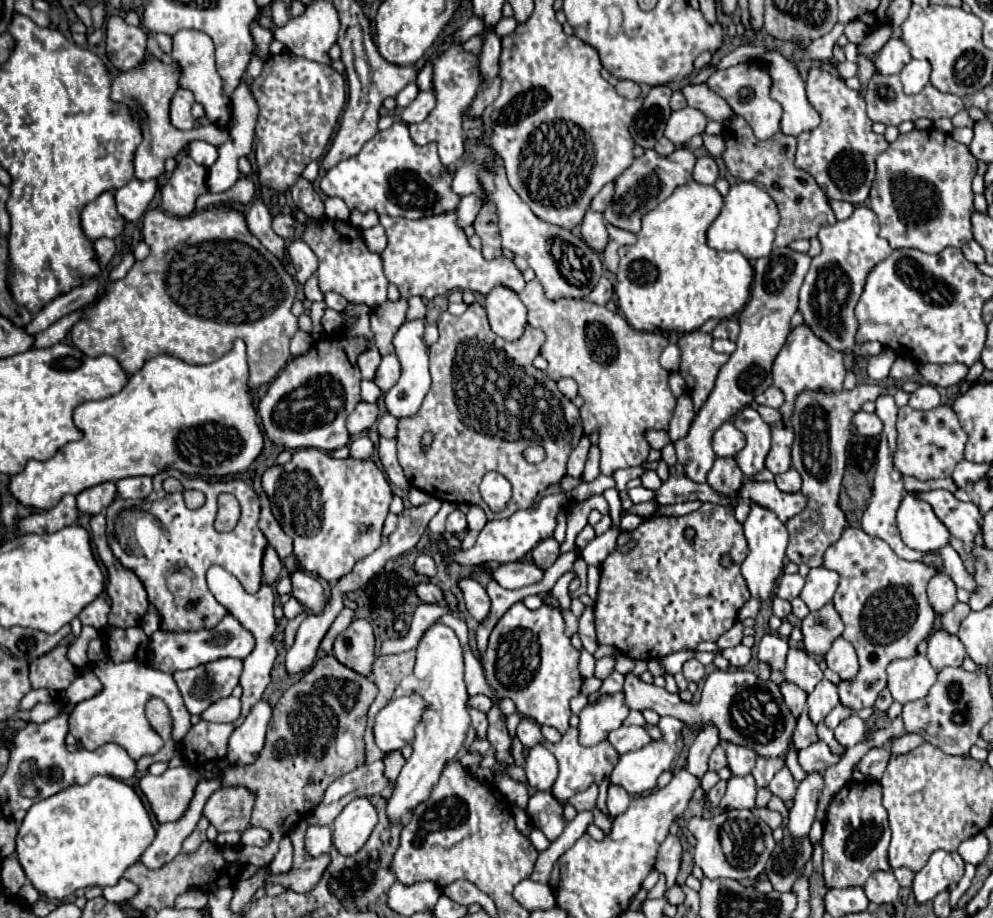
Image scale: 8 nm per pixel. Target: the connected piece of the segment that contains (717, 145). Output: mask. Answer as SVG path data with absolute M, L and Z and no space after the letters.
M702 135L704 137L704 147L708 149L708 153L712 157L722 157L722 153L726 151L726 143L722 137L712 137L712 135Z

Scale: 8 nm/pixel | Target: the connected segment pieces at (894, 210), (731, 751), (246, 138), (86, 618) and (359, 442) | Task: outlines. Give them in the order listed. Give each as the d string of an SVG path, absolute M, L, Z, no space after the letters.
M914 129L898 135L876 159L876 167L868 205L878 215L880 235L890 241L892 249L912 247L924 253L940 253L946 247L962 247L972 239L970 215L974 213L972 177L976 175L976 159L966 145L934 129Z
M726 743L726 757L728 757L728 769L732 771L734 777L746 777L750 775L754 763L756 763L756 753L752 749L746 749L742 745L730 745Z
M242 81L234 93L230 95L232 99L232 117L234 117L234 125L230 127L230 137L224 145L218 147L218 159L216 163L208 169L208 177L206 177L206 187L210 193L222 193L232 187L239 179L238 161L240 157L246 157L252 151L252 143L254 143L254 127L256 127L256 117L258 117L258 103L250 91L250 87Z
M98 597L96 601L92 601L82 613L80 613L80 621L82 621L82 625L90 625L90 627L96 627L96 629L102 629L102 627L106 627L106 623L108 623L108 613L110 613L110 605L102 599L102 597Z
M360 435L360 437L352 439L352 443L350 443L350 455L352 457L358 457L358 459L366 457L366 459L370 459L372 451L374 451L374 445L372 445L372 441L366 435Z

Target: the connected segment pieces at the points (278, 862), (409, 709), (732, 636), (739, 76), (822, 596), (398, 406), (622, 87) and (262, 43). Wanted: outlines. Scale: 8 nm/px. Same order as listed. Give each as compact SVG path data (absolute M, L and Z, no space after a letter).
M282 837L280 841L280 851L274 857L274 861L270 863L272 873L286 873L292 867L292 857L294 857L294 849L292 849L292 841L290 837Z
M416 693L392 699L390 705L386 705L376 715L374 723L376 745L384 753L410 745L414 741L414 729L422 721L424 709L428 709L428 703Z
M736 621L734 623L734 627L732 629L728 629L716 643L718 643L718 647L720 649L728 649L728 647L736 647L740 641L742 641L742 637L744 637L744 625L742 625L742 621Z
M748 61L748 63L740 63L730 69L724 69L724 71L716 71L710 75L706 85L716 95L720 95L734 109L736 115L740 115L742 119L748 121L748 125L752 127L752 131L758 139L768 139L780 131L782 107L780 107L780 103L776 103L770 97L770 75L762 69L760 63Z
M826 567L810 569L810 573L806 575L806 585L800 593L800 599L806 603L806 607L810 611L816 611L832 601L834 593L838 589L838 581L840 581L838 573L826 569Z
M412 319L412 321L404 321L402 327L396 331L394 335L394 347L396 347L396 357L402 365L402 375L398 379L398 383L384 395L384 403L386 409L394 415L394 417L410 417L414 415L426 393L430 391L430 373L428 373L428 347L424 343L424 319Z
M618 81L616 91L626 99L636 99L640 95L640 85L638 83L630 83L630 81Z
M256 21L252 23L252 37L256 41L256 49L260 53L262 59L268 59L268 45L272 43L272 37L270 37L270 29L262 29Z

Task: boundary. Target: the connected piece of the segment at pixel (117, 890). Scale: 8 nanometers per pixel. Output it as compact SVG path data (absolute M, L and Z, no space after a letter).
M120 879L116 885L112 885L112 887L104 887L102 889L102 897L106 899L106 901L126 901L126 899L130 899L130 897L134 897L138 893L138 885L134 885L132 881L128 881L128 879Z

